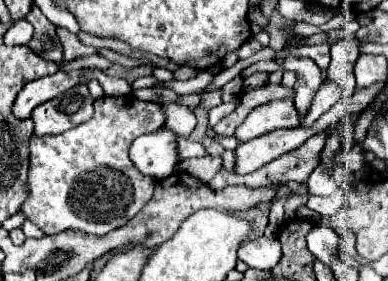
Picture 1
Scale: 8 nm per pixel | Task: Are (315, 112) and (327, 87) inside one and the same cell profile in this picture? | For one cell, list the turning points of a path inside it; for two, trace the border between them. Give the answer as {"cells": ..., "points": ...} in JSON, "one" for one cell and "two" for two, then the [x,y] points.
{"cells":"one","points":[[318,100]]}

